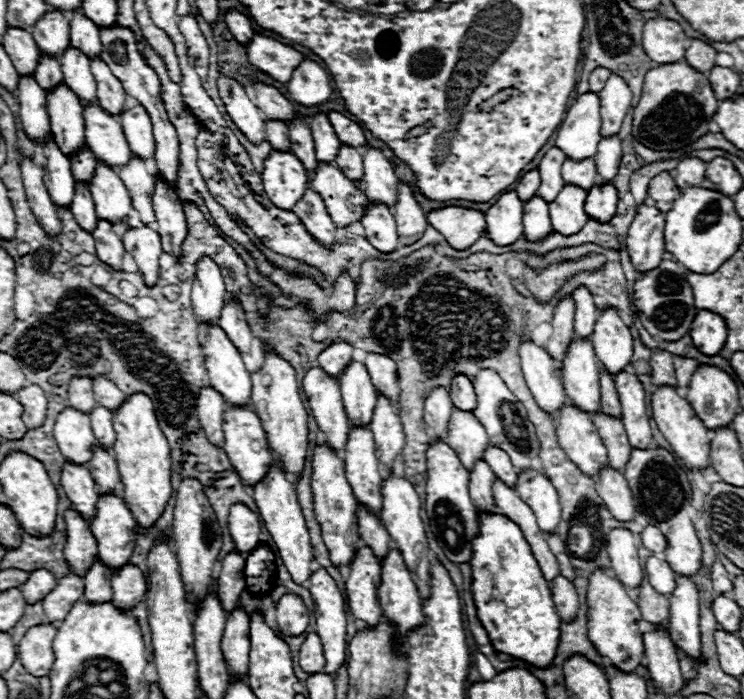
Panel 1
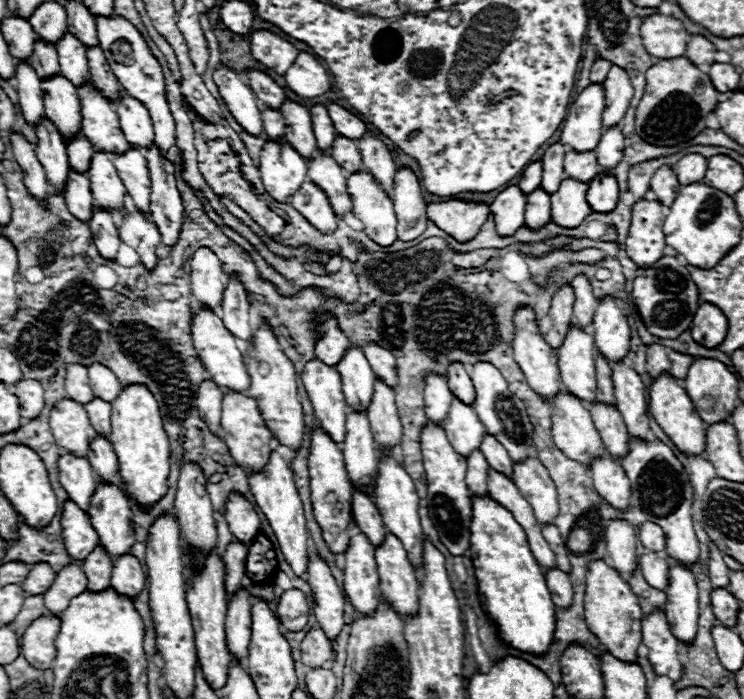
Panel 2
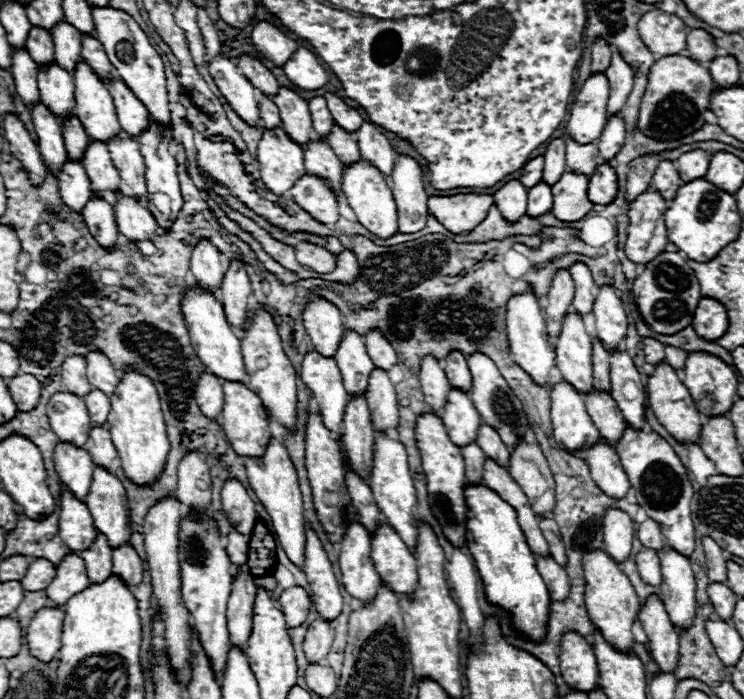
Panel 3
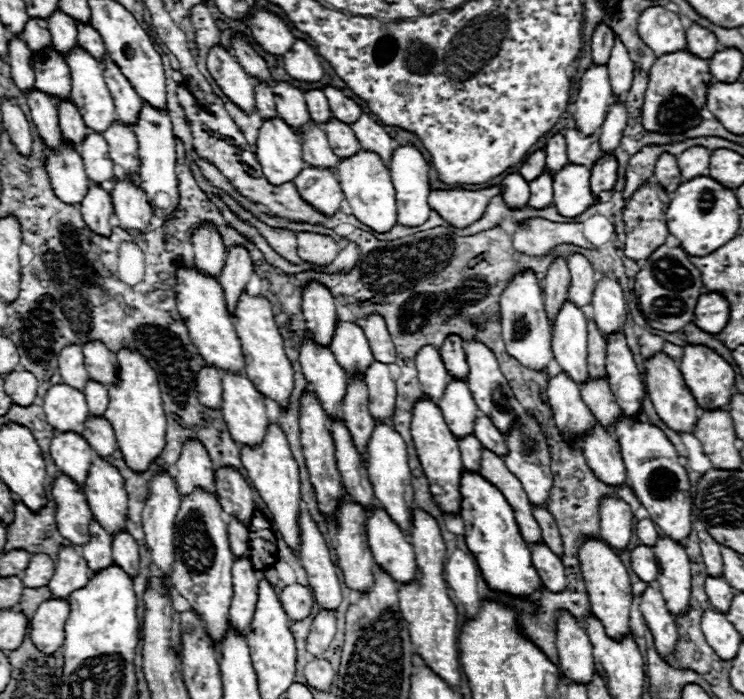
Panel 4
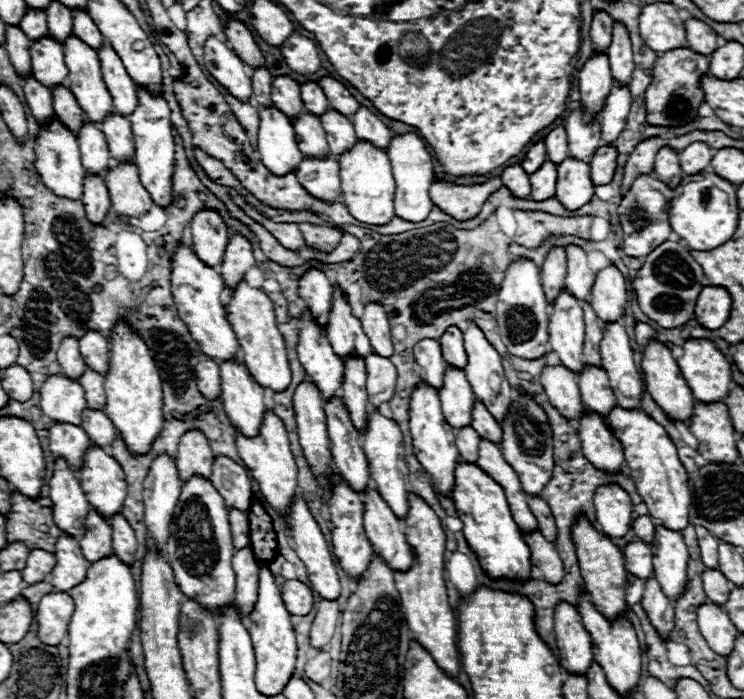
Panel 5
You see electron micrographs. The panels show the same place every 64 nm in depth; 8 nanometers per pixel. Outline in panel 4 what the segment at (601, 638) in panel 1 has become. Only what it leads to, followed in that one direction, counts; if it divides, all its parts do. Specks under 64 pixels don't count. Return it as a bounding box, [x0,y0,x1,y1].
[578,538,632,636]

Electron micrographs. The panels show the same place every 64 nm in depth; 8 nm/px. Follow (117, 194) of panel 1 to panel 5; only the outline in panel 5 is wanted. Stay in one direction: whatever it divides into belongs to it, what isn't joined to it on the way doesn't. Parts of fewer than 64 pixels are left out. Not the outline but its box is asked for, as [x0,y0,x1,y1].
[78,120,108,174]

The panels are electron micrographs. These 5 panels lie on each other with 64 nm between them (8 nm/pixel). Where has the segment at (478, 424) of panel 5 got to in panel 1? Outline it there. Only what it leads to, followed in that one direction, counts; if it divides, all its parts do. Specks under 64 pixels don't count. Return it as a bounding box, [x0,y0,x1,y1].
[484,446,518,486]

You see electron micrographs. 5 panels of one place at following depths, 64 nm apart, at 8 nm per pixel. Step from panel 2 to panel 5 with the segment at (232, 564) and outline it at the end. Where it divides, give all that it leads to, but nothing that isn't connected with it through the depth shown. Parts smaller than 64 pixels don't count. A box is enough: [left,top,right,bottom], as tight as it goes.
[230,508,250,550]

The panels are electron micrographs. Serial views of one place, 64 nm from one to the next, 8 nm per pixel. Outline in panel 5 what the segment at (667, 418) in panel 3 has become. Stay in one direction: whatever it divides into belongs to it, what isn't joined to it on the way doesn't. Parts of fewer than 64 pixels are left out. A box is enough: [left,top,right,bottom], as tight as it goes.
[642,340,694,422]

